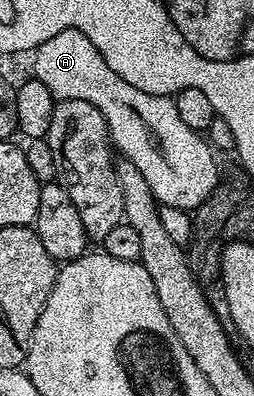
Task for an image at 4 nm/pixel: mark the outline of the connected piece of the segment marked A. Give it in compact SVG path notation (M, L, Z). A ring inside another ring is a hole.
M68 28L43 42L37 57L37 72L43 86L51 90L54 101L91 102L91 106L103 114L116 151L124 159L135 162L139 174L147 178L147 186L151 186L158 205L196 210L217 189L218 157L209 147L208 139L179 118L173 97L147 94L147 90L138 90L131 82L123 82L123 78L107 66L91 38L78 28Z

